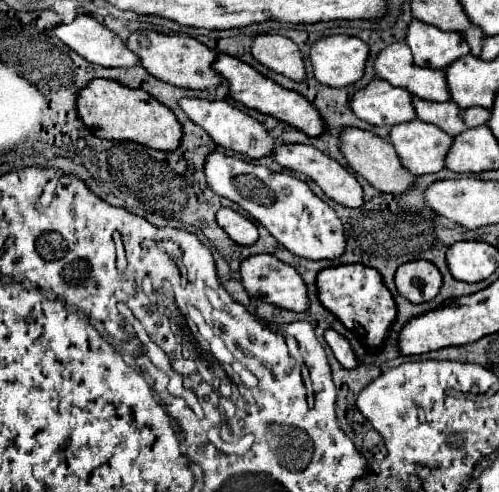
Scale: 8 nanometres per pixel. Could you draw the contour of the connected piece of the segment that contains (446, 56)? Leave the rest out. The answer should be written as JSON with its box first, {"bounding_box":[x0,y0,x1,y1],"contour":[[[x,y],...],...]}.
{"bounding_box":[405,20,469,68],"contour":[[[413,20],[405,32],[413,62],[427,68],[445,68],[453,60],[469,54],[469,44],[457,32],[443,32],[425,22]]]}

